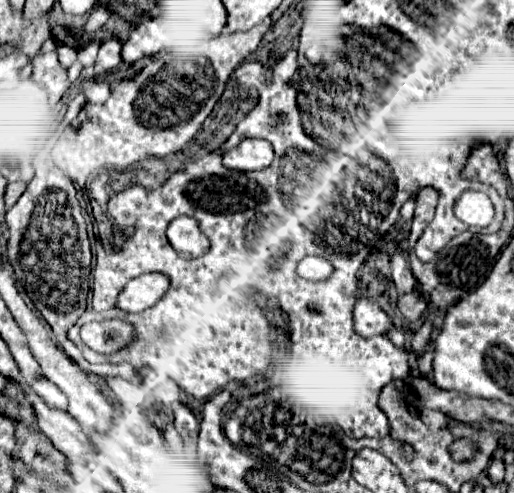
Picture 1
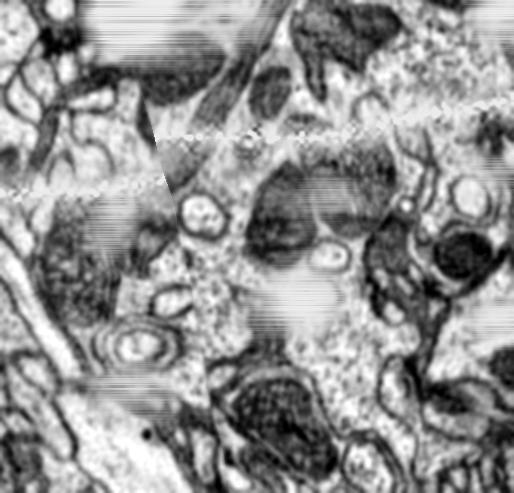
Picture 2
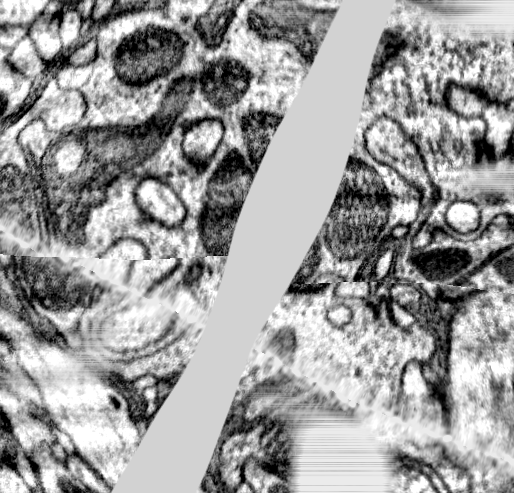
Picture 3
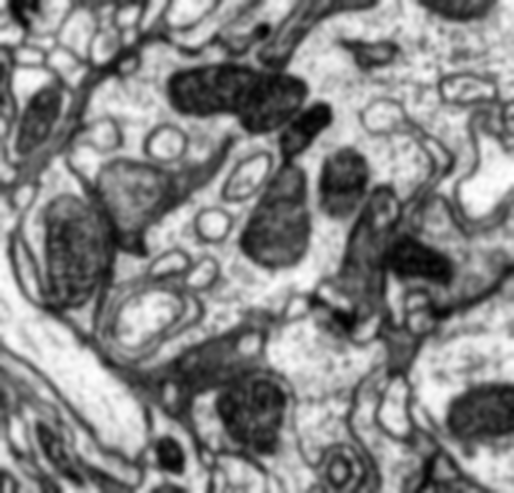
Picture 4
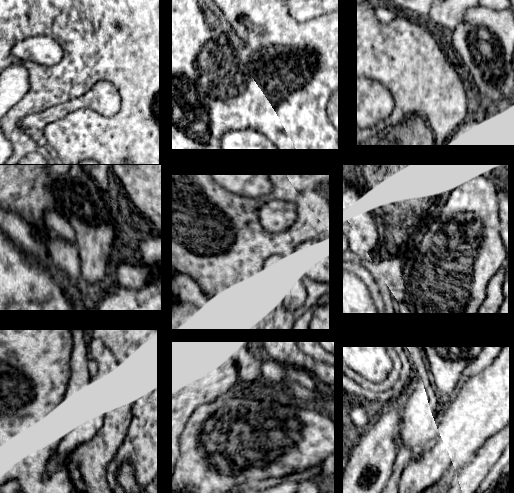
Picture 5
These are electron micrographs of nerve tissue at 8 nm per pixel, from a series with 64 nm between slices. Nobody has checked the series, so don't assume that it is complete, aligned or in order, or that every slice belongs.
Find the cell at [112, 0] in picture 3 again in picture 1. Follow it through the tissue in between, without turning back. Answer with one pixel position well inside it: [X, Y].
[109, 58]

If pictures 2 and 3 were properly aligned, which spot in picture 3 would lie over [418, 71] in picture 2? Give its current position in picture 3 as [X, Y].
[427, 90]

